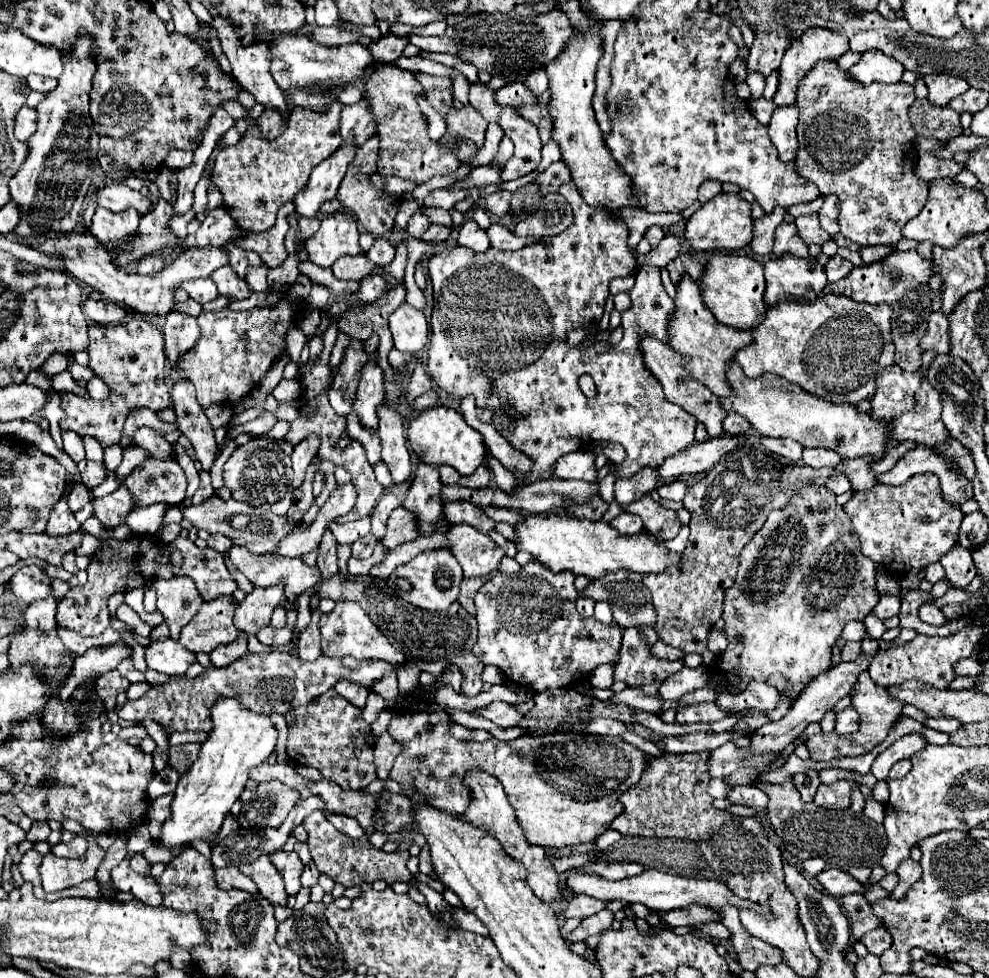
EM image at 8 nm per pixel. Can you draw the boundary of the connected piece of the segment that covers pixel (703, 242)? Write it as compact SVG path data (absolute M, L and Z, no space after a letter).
M720 193L702 205L684 227L684 239L688 241L686 251L738 251L752 241L752 217L750 203L746 203L740 195Z

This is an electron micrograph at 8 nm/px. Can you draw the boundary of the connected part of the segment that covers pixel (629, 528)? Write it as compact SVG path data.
M620 513L616 519L610 521L610 525L624 535L642 531L642 519L638 515L632 515L632 513Z

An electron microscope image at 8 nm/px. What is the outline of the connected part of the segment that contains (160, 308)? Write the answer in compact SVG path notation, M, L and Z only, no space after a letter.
M72 233L72 235L62 235L62 237L52 237L52 239L46 239L46 241L38 241L38 243L32 241L28 245L38 249L40 253L46 253L46 255L60 255L64 265L66 265L66 271L70 275L78 277L88 287L100 291L112 303L126 305L128 309L134 309L134 311L138 311L142 315L148 315L148 317L152 317L152 315L164 317L168 311L174 309L172 289L180 287L182 281L194 279L198 275L208 277L214 269L228 263L228 249L226 247L192 247L192 251L184 251L184 255L174 259L160 273L144 277L144 275L126 273L124 269L114 267L112 261L110 261L108 249L102 243L98 243L98 239L94 239L90 233Z

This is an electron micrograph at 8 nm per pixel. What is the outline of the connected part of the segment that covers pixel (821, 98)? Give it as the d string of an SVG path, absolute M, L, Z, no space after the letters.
M830 61L818 63L818 65L802 79L802 83L800 83L800 87L798 87L796 107L798 107L798 111L800 111L800 117L798 117L796 133L798 133L798 145L800 145L800 147L798 147L798 155L796 155L796 159L794 159L796 171L798 171L804 179L810 179L810 181L818 187L818 191L820 191L822 195L832 193L832 195L838 197L838 207L840 207L840 215L838 215L840 233L842 233L846 239L850 239L850 241L854 241L854 243L858 243L858 245L890 245L890 247L894 247L894 243L902 239L902 227L904 227L914 215L918 215L918 213L922 211L922 207L924 207L924 203L926 203L926 199L928 199L928 183L914 175L914 161L910 161L910 157L914 155L914 139L916 139L916 133L912 131L910 117L908 117L908 109L910 109L910 105L914 103L914 99L916 99L914 87L908 85L908 83L902 83L902 81L892 83L892 85L874 83L874 85L864 87L864 85L852 81L846 71L840 71L840 69L836 67L836 61L832 61L832 63L830 63Z

